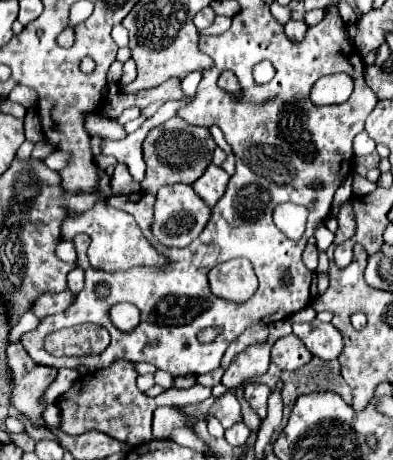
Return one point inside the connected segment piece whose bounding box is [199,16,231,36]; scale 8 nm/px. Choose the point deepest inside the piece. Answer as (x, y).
(221, 24)

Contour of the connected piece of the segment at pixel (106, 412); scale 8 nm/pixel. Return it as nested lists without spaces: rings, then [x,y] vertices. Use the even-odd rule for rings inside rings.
[[[115,360],[113,368],[103,368],[95,374],[81,376],[63,396],[59,396],[59,408],[63,412],[61,430],[65,434],[83,434],[89,430],[99,430],[109,434],[111,438],[119,442],[129,444],[143,444],[149,442],[151,436],[151,416],[155,408],[173,404],[173,406],[185,406],[185,404],[197,404],[211,396],[211,388],[195,384],[187,390],[173,388],[157,398],[149,398],[145,392],[137,388],[137,370],[135,364],[129,360]]]

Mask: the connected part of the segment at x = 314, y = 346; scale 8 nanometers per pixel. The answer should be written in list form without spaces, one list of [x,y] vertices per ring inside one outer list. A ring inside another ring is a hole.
[[[313,320],[309,324],[293,324],[293,332],[303,340],[313,356],[319,356],[323,360],[335,360],[343,350],[343,336],[333,324],[319,320]]]

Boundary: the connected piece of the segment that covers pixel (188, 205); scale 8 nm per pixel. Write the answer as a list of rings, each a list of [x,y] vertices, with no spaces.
[[[187,184],[165,186],[165,188],[161,188],[157,192],[153,234],[167,248],[171,248],[171,246],[187,246],[205,228],[205,224],[209,222],[209,216],[211,216],[211,208],[195,194],[195,190],[191,186],[187,186]]]

